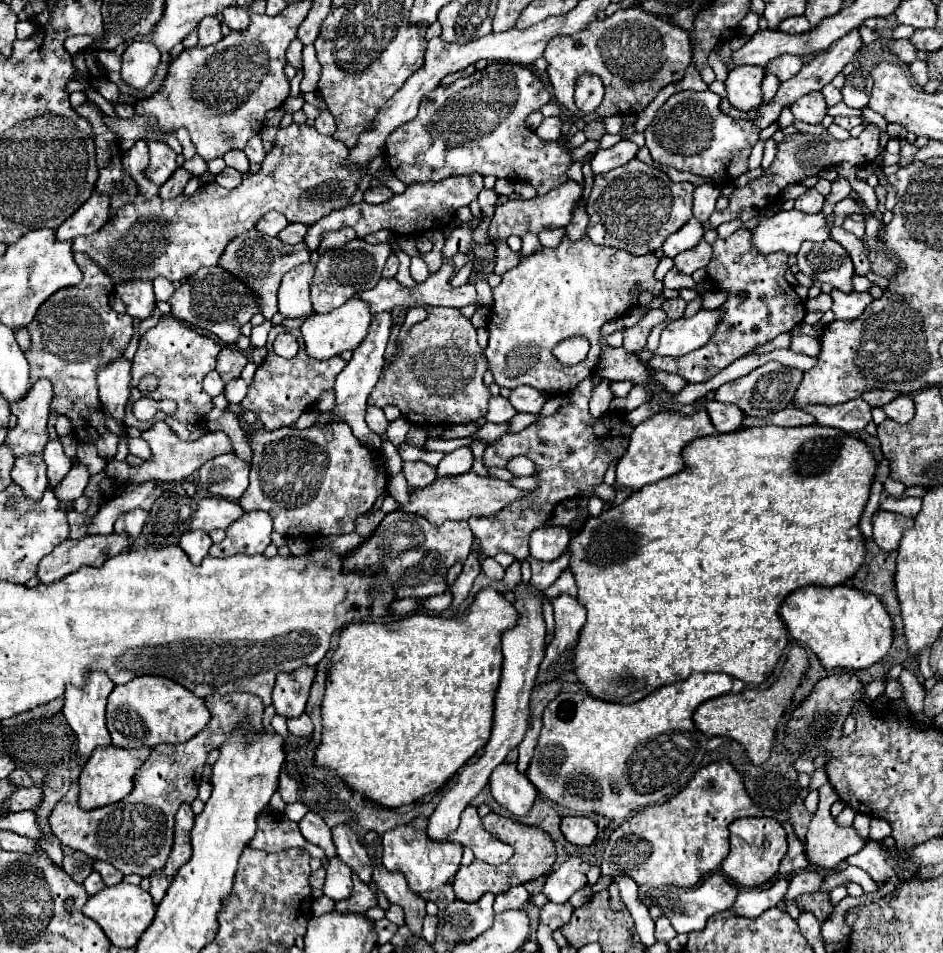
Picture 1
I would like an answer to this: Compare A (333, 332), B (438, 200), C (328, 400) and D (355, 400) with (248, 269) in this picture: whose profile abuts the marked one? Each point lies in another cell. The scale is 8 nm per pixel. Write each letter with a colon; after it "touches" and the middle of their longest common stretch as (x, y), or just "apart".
A: apart
B: touches (306, 248)
C: apart
D: apart

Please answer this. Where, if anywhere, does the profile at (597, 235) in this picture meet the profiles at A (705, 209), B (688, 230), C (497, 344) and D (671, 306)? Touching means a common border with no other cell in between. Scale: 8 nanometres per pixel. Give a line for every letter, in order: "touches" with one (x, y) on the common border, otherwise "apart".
A: touches (692, 202)
B: touches (675, 231)
C: touches (616, 247)
D: apart

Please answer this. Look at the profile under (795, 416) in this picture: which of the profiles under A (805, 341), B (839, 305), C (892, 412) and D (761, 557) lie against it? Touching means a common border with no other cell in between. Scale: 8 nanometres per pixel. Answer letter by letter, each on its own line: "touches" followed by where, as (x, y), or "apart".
A: apart
B: apart
C: apart
D: touches (779, 425)

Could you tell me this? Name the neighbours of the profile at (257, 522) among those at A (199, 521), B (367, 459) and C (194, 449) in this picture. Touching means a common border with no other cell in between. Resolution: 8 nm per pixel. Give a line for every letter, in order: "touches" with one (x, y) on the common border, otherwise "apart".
A: touches (235, 520)
B: touches (263, 511)
C: apart

